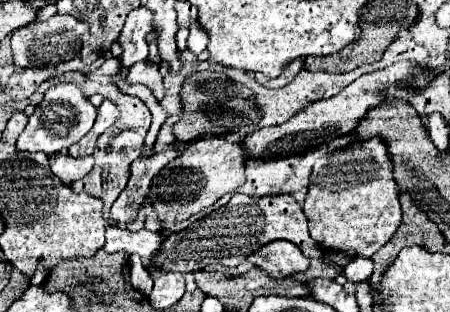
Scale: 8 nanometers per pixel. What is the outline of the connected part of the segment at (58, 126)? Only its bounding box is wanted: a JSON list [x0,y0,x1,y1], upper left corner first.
[16,81,96,155]

